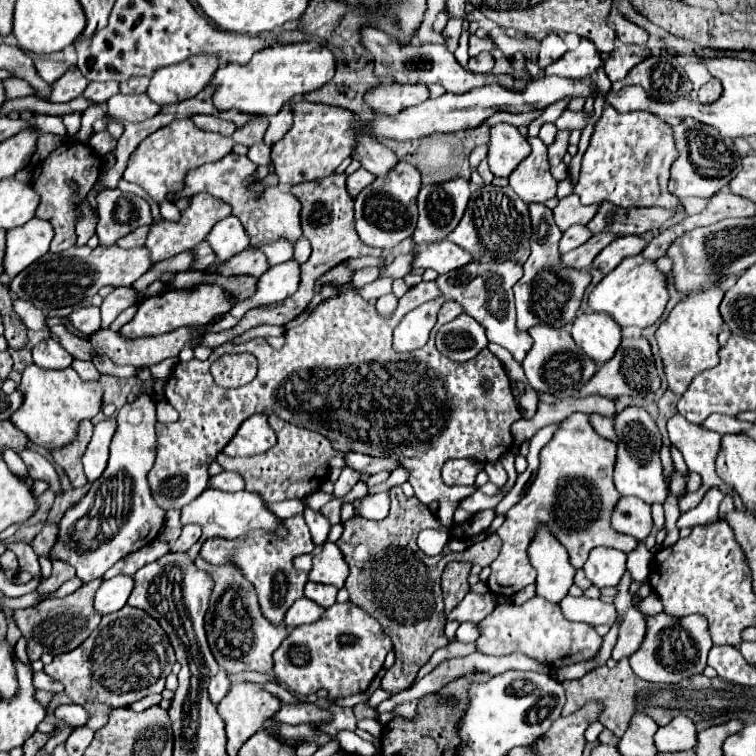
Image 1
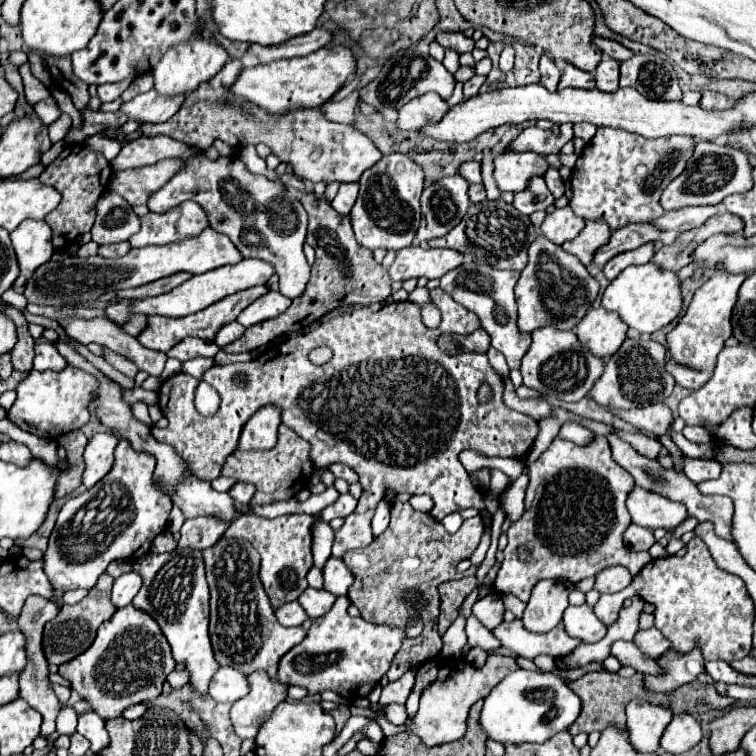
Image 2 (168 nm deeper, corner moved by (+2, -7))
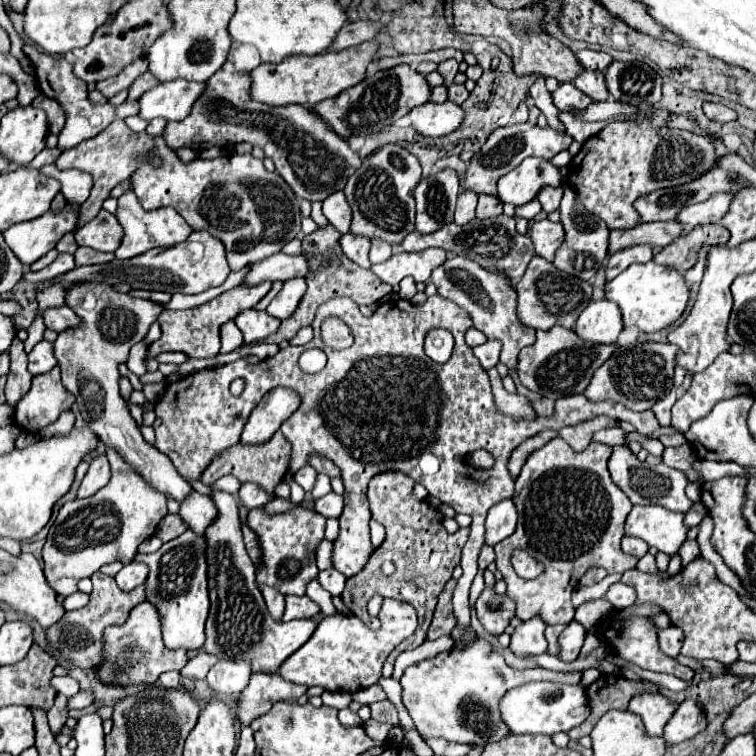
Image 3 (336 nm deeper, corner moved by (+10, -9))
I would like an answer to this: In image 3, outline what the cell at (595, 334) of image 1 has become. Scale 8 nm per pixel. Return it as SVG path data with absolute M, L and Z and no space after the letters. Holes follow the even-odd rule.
M607 299L591 301L591 305L579 315L579 319L573 325L573 331L579 339L587 343L615 343L619 333L623 329L621 313L617 305L613 305Z

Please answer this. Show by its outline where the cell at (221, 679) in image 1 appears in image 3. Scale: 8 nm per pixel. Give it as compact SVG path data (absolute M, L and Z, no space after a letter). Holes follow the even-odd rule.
M219 661L207 673L207 683L217 695L233 697L247 687L249 675L251 669L247 661Z

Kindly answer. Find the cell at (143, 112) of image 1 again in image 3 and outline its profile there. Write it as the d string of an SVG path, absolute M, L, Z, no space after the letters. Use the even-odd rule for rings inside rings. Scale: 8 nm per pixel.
M169 81L169 85L157 85L141 95L139 103L139 117L141 119L169 119L181 121L189 115L193 101L201 95L203 83L189 83L189 81Z

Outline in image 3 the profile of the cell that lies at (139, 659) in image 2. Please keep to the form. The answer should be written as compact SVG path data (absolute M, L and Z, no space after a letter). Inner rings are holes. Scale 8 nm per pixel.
M139 603L131 609L129 617L121 625L109 625L103 633L103 661L93 667L95 677L105 685L147 685L155 683L165 671L179 671L187 663L185 651L169 651L161 641L161 623L153 605Z

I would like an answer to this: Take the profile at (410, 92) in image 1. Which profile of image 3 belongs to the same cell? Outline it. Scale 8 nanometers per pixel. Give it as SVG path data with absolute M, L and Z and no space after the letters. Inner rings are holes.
M451 101L445 103L425 103L409 113L411 125L417 133L425 137L441 137L459 127L463 121L463 109Z

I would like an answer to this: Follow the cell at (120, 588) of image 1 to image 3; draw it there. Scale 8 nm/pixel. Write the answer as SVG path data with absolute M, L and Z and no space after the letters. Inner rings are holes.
M129 563L129 565L125 565L125 567L115 575L115 581L117 581L117 587L119 587L119 589L131 591L131 589L143 585L143 583L145 583L145 577L147 577L145 565L141 565L141 563Z

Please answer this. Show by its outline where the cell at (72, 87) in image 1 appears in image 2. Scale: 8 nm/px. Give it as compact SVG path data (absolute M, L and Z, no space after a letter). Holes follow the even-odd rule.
M27 63L19 67L19 73L21 73L23 85L25 85L25 101L29 105L35 105L35 103L39 103L39 101L43 101L43 99L49 97L47 87L27 71Z

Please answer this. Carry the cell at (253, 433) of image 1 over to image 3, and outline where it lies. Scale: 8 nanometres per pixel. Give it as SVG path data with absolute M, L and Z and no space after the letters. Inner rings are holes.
M277 387L269 391L263 401L251 411L243 433L241 443L243 445L261 445L273 437L273 433L279 429L279 425L297 409L299 397L291 389Z

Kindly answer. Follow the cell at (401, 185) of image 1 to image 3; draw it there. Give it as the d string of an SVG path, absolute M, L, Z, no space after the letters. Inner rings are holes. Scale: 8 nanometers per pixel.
M385 145L363 159L363 165L349 177L345 197L353 211L351 233L369 239L387 241L399 247L401 241L415 231L415 199L413 189L421 181L421 167L413 153L399 145Z

